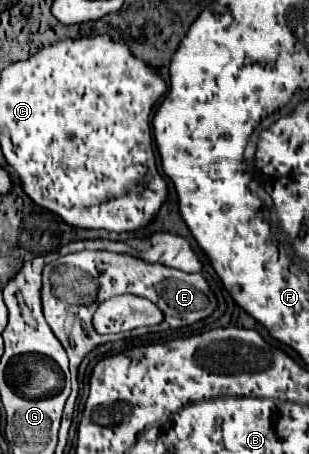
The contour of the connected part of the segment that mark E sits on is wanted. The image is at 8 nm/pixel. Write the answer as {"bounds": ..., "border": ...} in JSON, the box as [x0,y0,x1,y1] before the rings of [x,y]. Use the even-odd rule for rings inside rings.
{"bounds":[42,250,214,370],"border":[[[82,250],[82,252],[74,252],[74,254],[66,254],[50,264],[46,264],[44,268],[44,288],[42,288],[42,306],[44,306],[44,316],[46,322],[50,324],[52,332],[56,334],[56,338],[62,342],[64,350],[68,352],[70,358],[70,368],[76,370],[80,360],[98,344],[108,342],[110,336],[98,334],[94,330],[92,318],[94,312],[98,310],[98,304],[102,304],[104,300],[110,300],[114,296],[120,294],[134,294],[134,296],[142,296],[150,302],[154,302],[160,312],[164,314],[164,320],[154,328],[154,330],[168,330],[168,328],[180,328],[180,326],[190,326],[202,318],[206,318],[214,308],[214,294],[210,292],[206,280],[202,278],[202,274],[186,274],[180,272],[176,268],[164,266],[164,264],[152,264],[152,262],[144,262],[142,258],[136,258],[132,254],[118,254],[118,252],[92,252],[92,250]]]}

